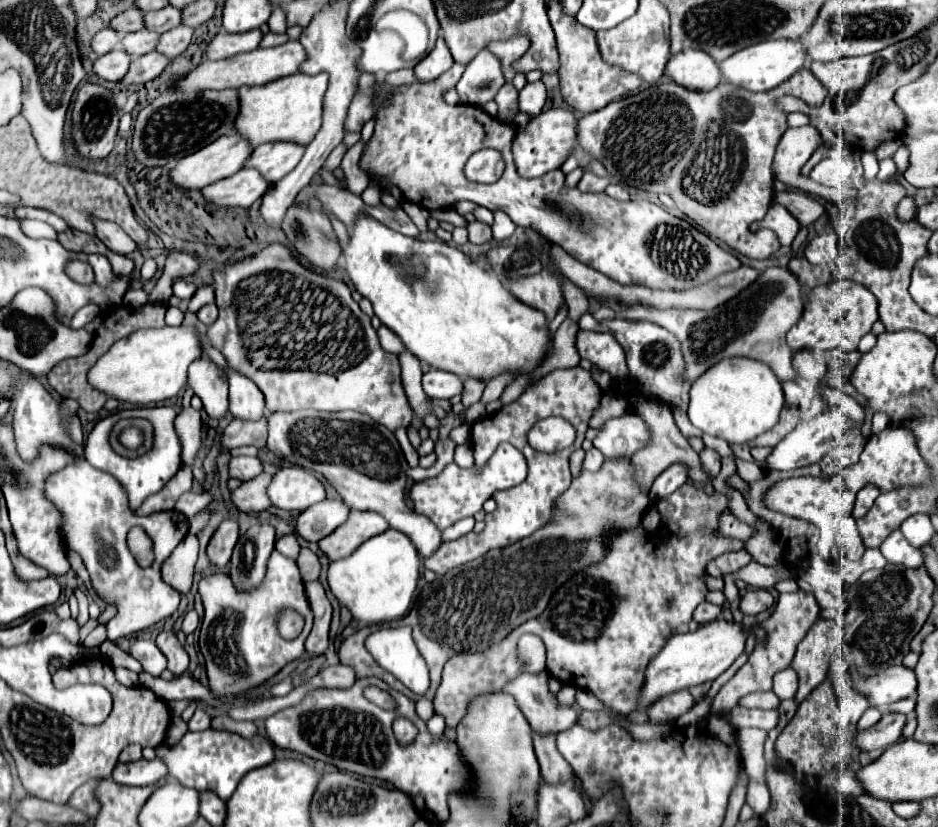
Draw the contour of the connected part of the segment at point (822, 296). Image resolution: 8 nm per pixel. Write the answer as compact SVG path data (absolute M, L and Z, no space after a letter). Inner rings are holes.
M839 280L811 289L805 297L805 307L799 321L787 333L787 345L793 351L813 349L827 351L841 347L845 353L857 351L863 335L867 335L873 323L879 319L877 301L871 291L851 280Z

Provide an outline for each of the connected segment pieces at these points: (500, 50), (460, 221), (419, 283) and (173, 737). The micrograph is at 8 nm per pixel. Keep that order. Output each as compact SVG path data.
M519 33L519 35L513 35L509 39L499 39L499 41L493 41L493 43L487 43L487 51L493 51L493 55L497 55L501 59L501 67L507 69L507 71L515 71L513 69L513 61L519 61L525 51L529 49L531 41L529 41L529 35L525 33Z
M437 209L435 211L435 219L437 221L447 221L453 227L465 227L467 225L467 221L457 211L453 211L453 209Z
M359 213L353 227L349 227L349 239L343 245L345 271L355 289L371 301L375 315L385 327L389 327L421 361L427 361L433 369L455 373L457 377L493 379L505 371L533 371L549 353L547 319L541 311L515 299L497 275L481 269L465 253L443 241L421 241L405 237L387 229L383 223Z
M173 715L173 717L171 717L171 725L169 725L169 731L167 731L167 739L165 739L165 741L167 741L169 745L175 745L187 731L189 731L189 729L187 729L187 723L185 723L179 715Z

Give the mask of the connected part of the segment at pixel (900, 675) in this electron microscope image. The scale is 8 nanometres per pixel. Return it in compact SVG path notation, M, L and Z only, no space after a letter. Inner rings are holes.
M893 665L869 679L861 679L857 673L851 671L849 683L855 691L867 697L869 705L879 709L885 709L895 701L911 697L917 689L915 671L905 665Z

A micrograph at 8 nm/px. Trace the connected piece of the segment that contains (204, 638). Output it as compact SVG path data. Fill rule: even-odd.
M279 551L271 553L265 581L253 593L235 591L233 583L223 573L213 573L209 577L203 577L199 581L199 593L205 607L205 617L199 635L199 649L205 657L209 687L217 697L237 695L267 681L281 667L299 659L305 653L303 641L311 631L313 611L309 607L297 563L281 555ZM283 607L299 611L305 619L305 629L293 641L281 639L273 625L275 615Z

